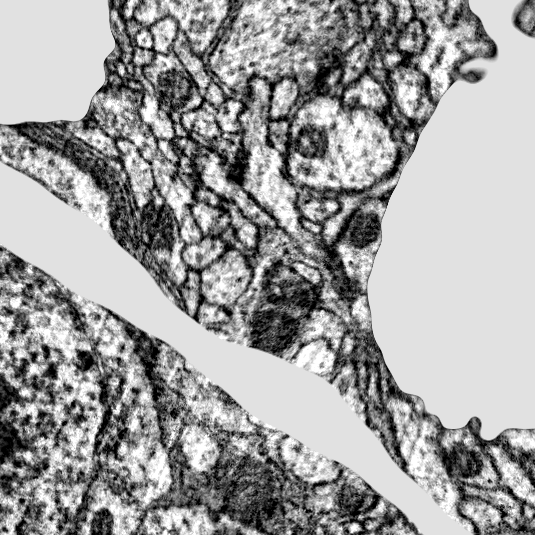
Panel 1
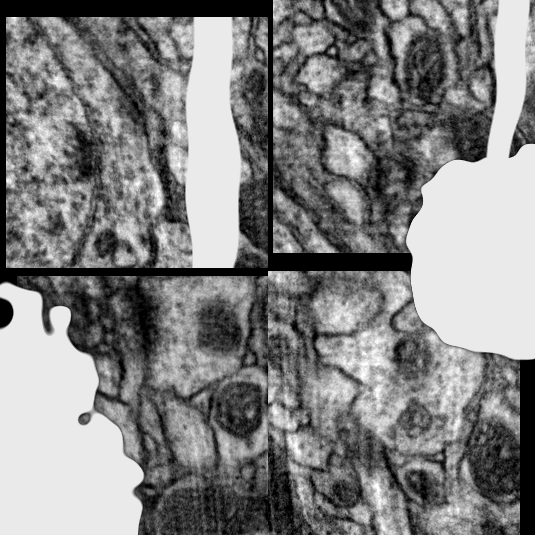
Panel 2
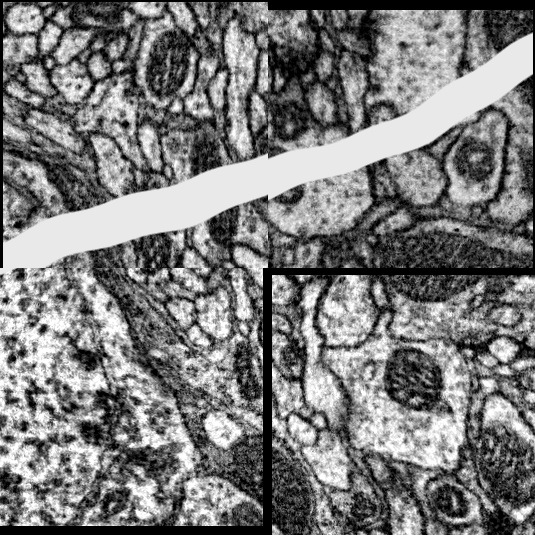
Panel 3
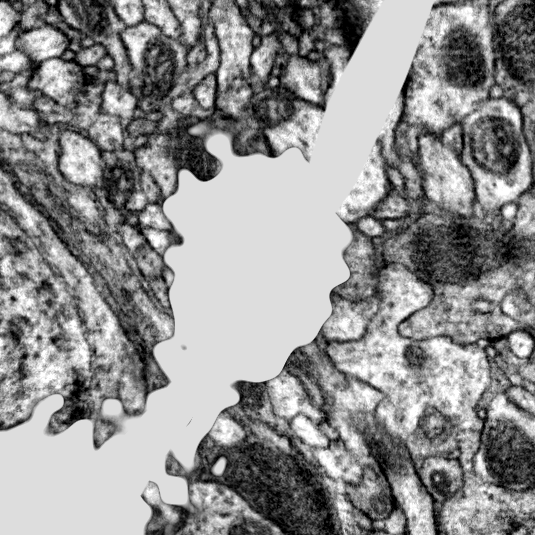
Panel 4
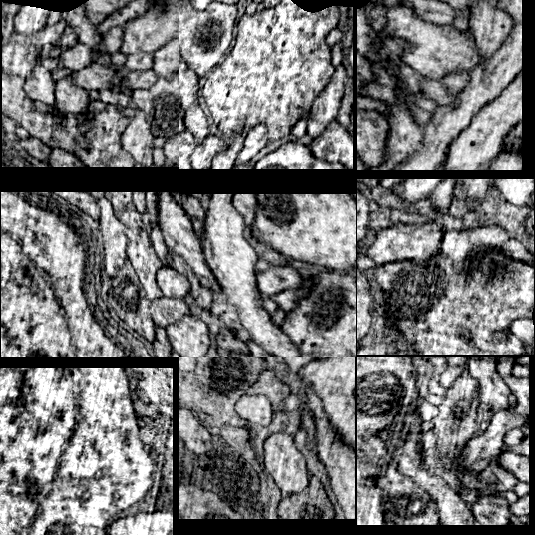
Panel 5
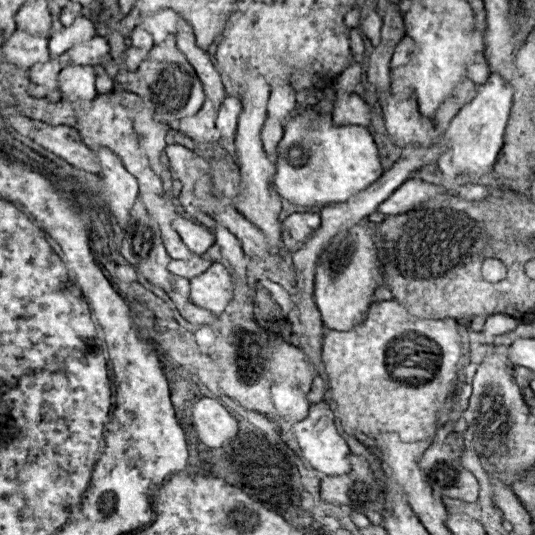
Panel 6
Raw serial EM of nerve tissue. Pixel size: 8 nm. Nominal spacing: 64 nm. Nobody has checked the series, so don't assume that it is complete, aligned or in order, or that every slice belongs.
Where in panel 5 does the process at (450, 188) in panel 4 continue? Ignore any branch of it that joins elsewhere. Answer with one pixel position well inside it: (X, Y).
(367, 130)

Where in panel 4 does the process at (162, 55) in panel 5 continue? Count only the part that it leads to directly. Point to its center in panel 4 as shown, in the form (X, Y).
(129, 8)

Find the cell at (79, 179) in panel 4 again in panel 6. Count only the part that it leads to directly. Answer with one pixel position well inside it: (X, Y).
(121, 188)

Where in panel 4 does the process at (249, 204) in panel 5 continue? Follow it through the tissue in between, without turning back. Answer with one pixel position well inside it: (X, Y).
(234, 103)

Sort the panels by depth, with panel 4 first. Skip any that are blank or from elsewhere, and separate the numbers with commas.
4, 2, 3, 6, 1, 5

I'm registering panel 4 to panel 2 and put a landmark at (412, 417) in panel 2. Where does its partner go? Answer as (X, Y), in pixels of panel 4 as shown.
(428, 419)

